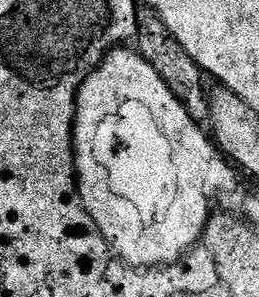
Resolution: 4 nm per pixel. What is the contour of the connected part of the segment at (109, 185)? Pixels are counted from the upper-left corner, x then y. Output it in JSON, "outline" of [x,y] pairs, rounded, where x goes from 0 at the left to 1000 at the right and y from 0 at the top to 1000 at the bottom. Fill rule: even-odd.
{"outline":[[[510,162],[421,168],[382,222],[336,239],[332,259],[313,273],[309,306],[293,316],[293,428],[278,438],[278,512],[293,529],[293,633],[309,643],[309,670],[347,741],[363,741],[378,781],[394,781],[417,832],[448,862],[514,902],[645,902],[699,879],[784,805],[811,731],[803,677],[830,653],[888,636],[911,613],[915,576],[900,549],[842,512],[830,475],[795,448],[792,428],[753,411],[734,377],[718,377],[718,364],[680,333],[672,310],[641,296],[641,269],[625,269],[625,256],[579,229],[571,205]]]}

